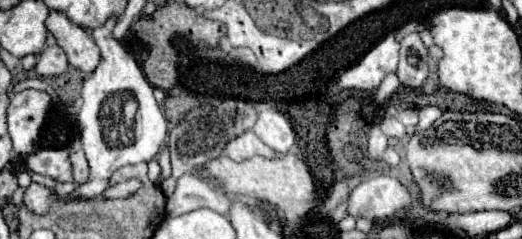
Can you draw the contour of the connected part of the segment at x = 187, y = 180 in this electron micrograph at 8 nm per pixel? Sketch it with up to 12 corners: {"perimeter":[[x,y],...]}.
{"perimeter":[[196,171],[184,173],[166,215],[208,207],[228,213],[228,199]]}

